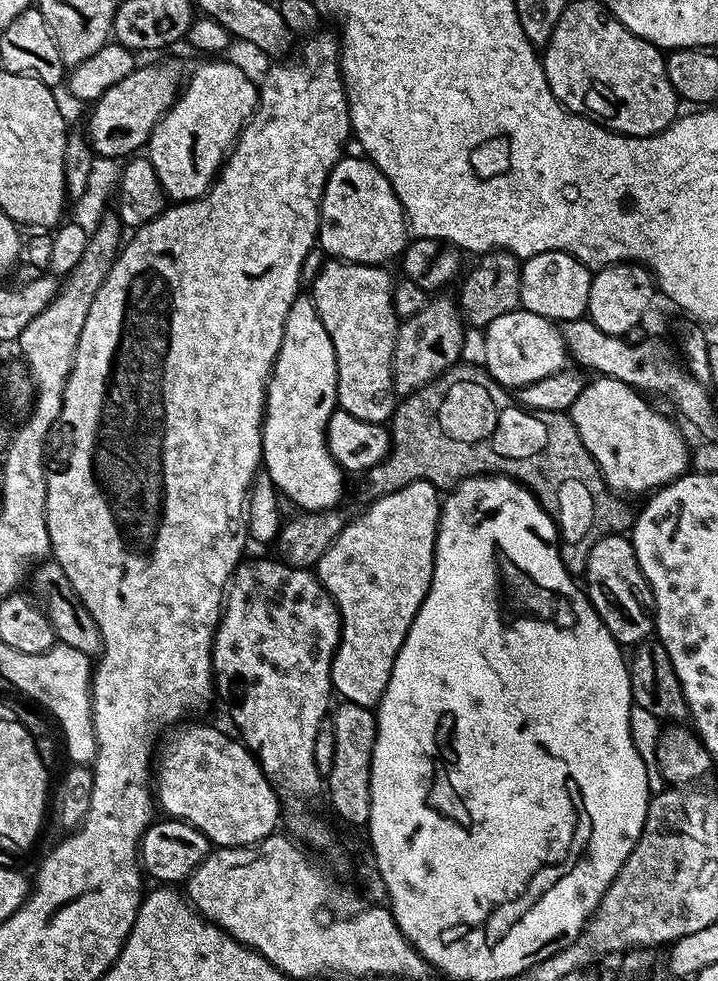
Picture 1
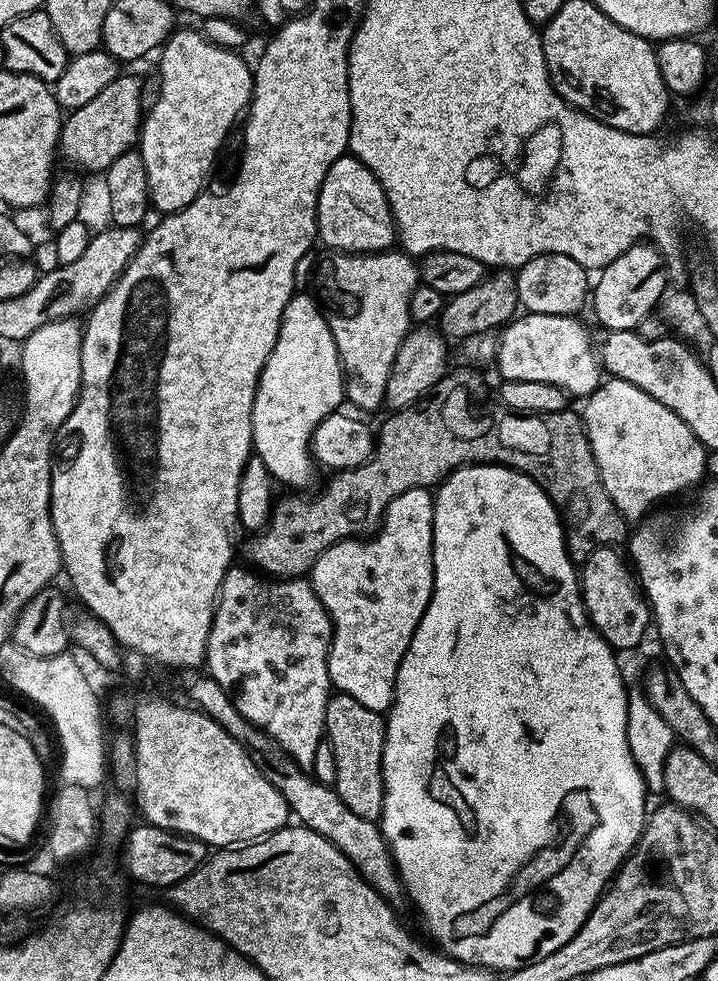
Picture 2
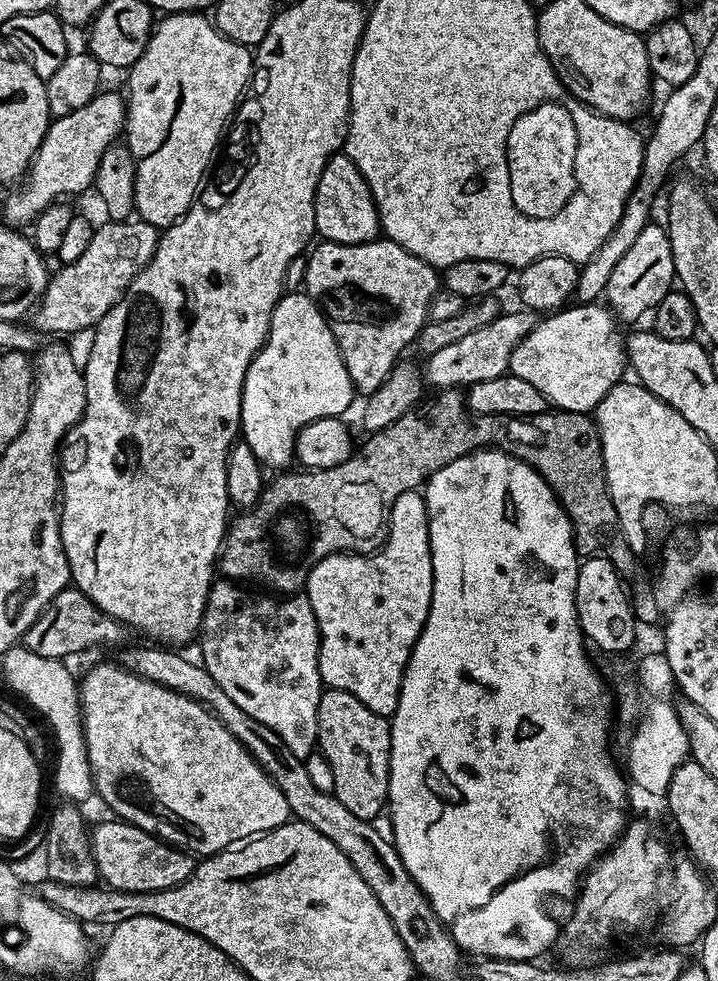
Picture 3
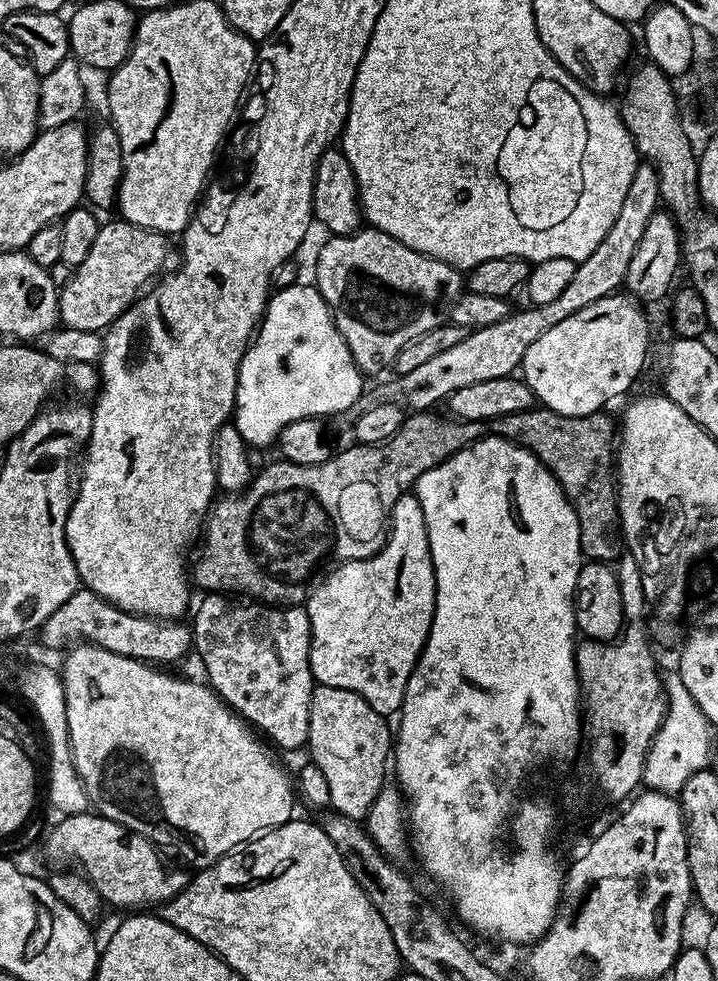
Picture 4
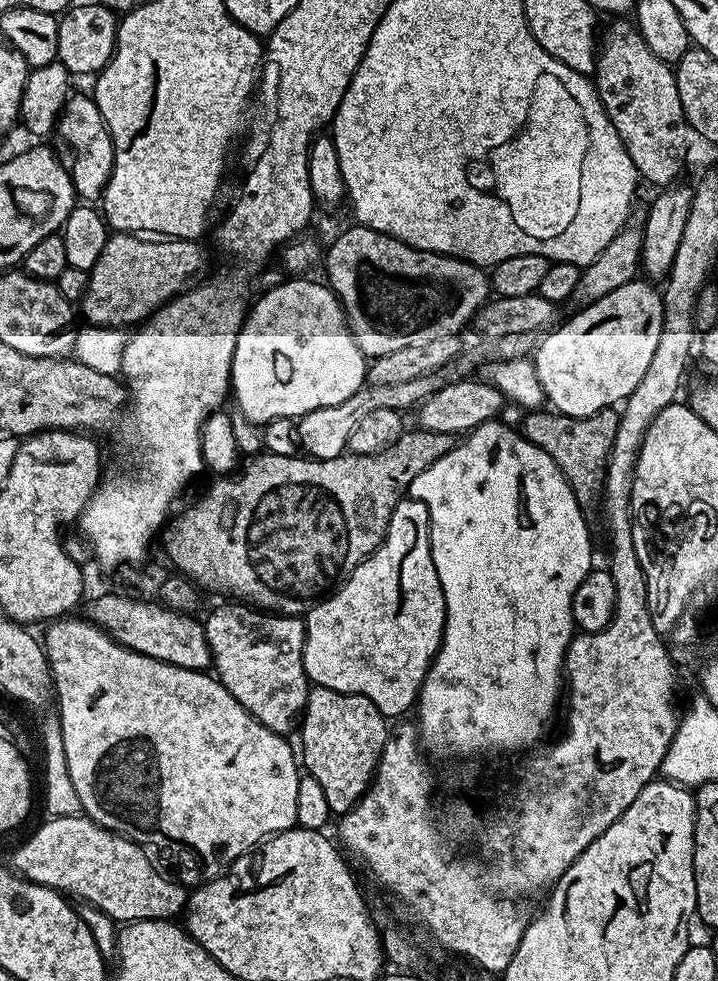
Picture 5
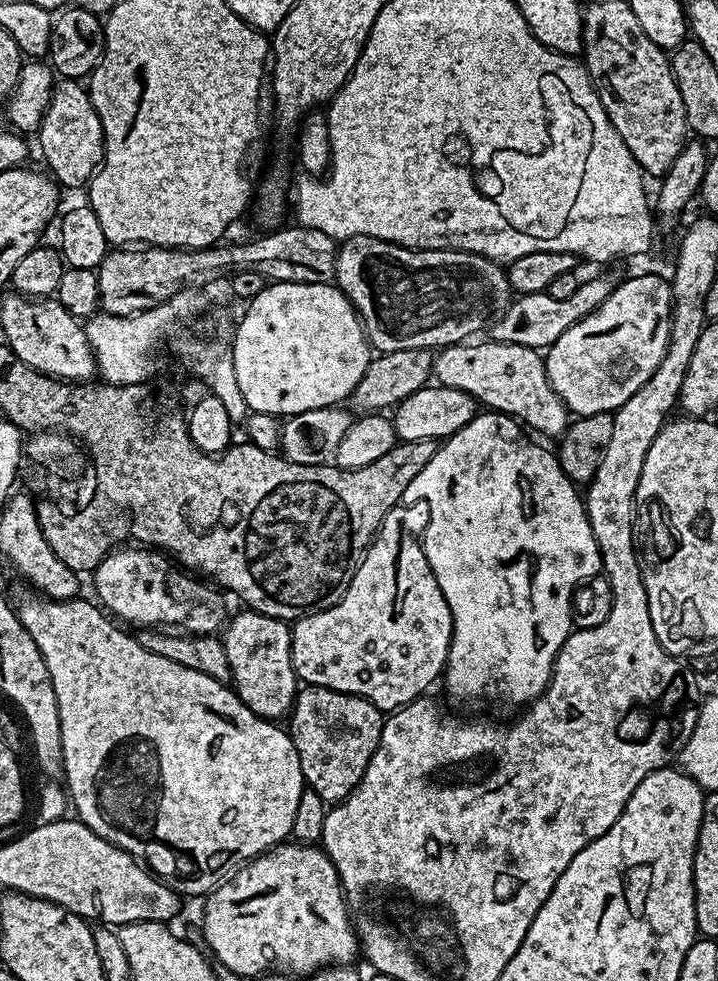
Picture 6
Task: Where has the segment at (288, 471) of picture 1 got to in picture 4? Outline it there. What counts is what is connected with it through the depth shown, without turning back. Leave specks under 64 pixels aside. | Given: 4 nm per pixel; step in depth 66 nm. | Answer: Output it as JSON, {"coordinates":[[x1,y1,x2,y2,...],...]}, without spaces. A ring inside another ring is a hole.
{"coordinates":[[297,282,294,285,290,285,289,288,273,291,268,297,268,304,264,308,264,316,260,320,260,326,256,329,240,363,240,373,238,374,238,382,236,383,236,410,234,413,234,423,238,434,242,434,242,438,253,449,264,448,267,444,275,445,280,431,286,426,290,426,290,422,325,418,324,416,336,416,339,412,349,411,351,413,355,409,357,402,359,402,360,396,366,391,366,385,364,385,363,379,365,380,365,377,362,375,360,367,354,362,354,358,350,354,350,350,346,346,342,334,338,334,338,326,334,322,332,311,328,309,328,303,322,298,322,294,317,288,311,283,304,284,304,282]]}

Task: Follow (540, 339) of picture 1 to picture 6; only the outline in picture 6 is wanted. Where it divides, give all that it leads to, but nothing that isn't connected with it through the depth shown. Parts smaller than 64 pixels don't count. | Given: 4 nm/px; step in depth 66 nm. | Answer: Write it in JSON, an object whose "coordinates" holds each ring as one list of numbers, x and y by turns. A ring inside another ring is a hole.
{"coordinates":[[632,276,629,280,617,283,612,293,589,316,579,320,558,342,547,349,544,365,550,386,562,398,569,413,577,417,615,412,658,370,658,362,666,352,670,322,672,321,672,286,667,279,660,276]]}

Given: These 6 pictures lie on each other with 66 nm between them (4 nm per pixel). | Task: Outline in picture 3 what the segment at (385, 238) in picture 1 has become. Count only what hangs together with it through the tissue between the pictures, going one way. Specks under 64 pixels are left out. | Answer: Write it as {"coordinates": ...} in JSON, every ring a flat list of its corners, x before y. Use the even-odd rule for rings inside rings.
{"coordinates":[[337,154,326,162,322,178,318,178,318,190,314,198,314,218,320,240,339,244,361,244,381,235,380,215,366,178,354,166,350,157]]}

